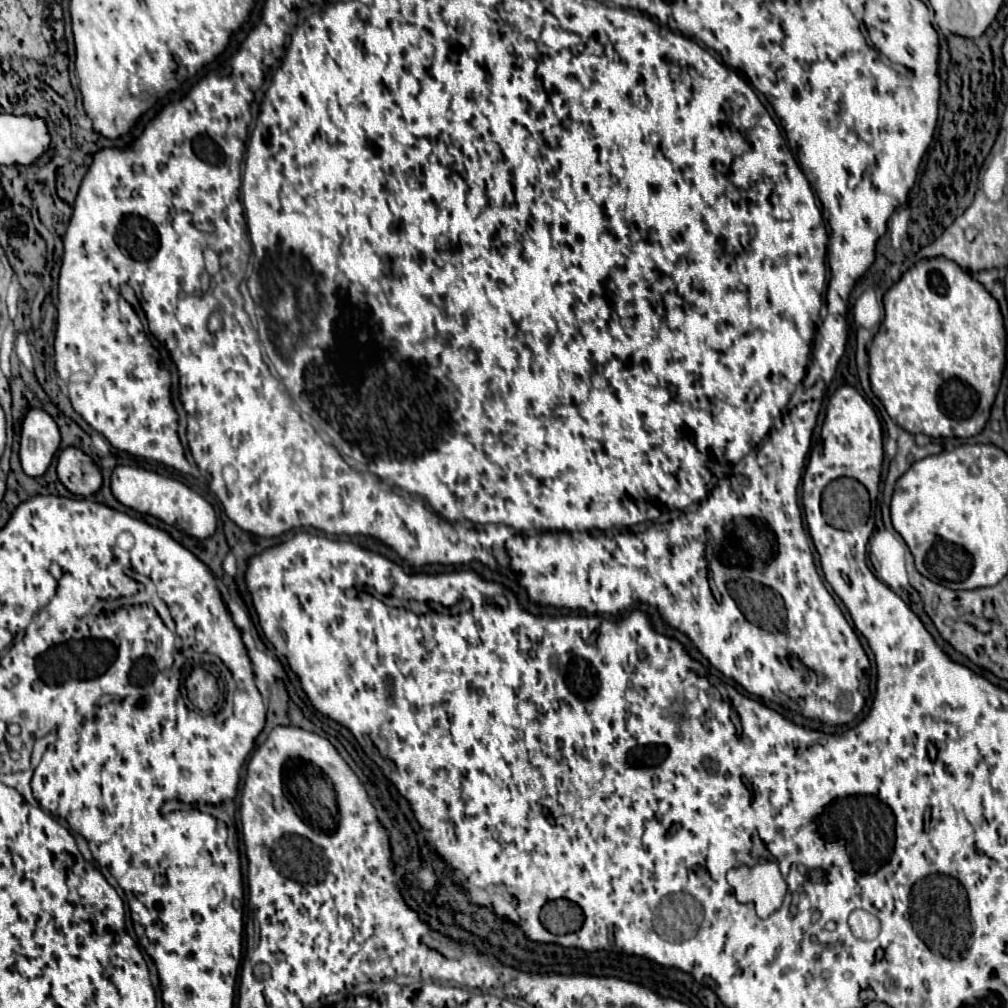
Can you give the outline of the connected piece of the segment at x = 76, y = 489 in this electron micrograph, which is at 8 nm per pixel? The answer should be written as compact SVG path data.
M76 447L62 449L58 455L58 479L70 493L80 497L90 497L102 487L100 467Z

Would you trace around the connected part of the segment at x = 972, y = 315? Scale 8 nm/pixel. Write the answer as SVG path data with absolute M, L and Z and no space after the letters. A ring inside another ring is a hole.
M934 257L918 261L886 291L884 309L886 315L868 357L872 391L882 401L888 415L914 435L922 433L932 439L968 439L978 435L990 417L1006 367L1006 329L996 299L960 265L946 257Z

